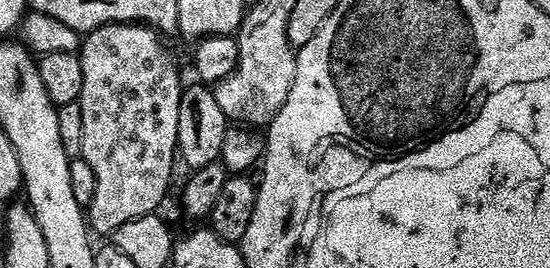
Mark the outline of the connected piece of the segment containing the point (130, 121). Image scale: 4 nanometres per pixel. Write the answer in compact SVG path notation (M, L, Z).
M109 23L107 27L97 27L83 39L86 40L82 43L82 51L80 50L80 58L84 65L84 89L80 100L84 117L84 145L81 159L88 165L92 165L92 173L96 173L96 197L92 197L92 205L88 209L88 226L95 236L112 237L116 229L120 229L120 225L128 225L128 221L136 221L136 217L155 214L170 191L170 182L174 179L174 159L176 163L178 155L180 101L184 82L182 83L182 75L178 72L178 63L174 60L173 53L166 48L167 40L153 27L147 27L141 23Z

